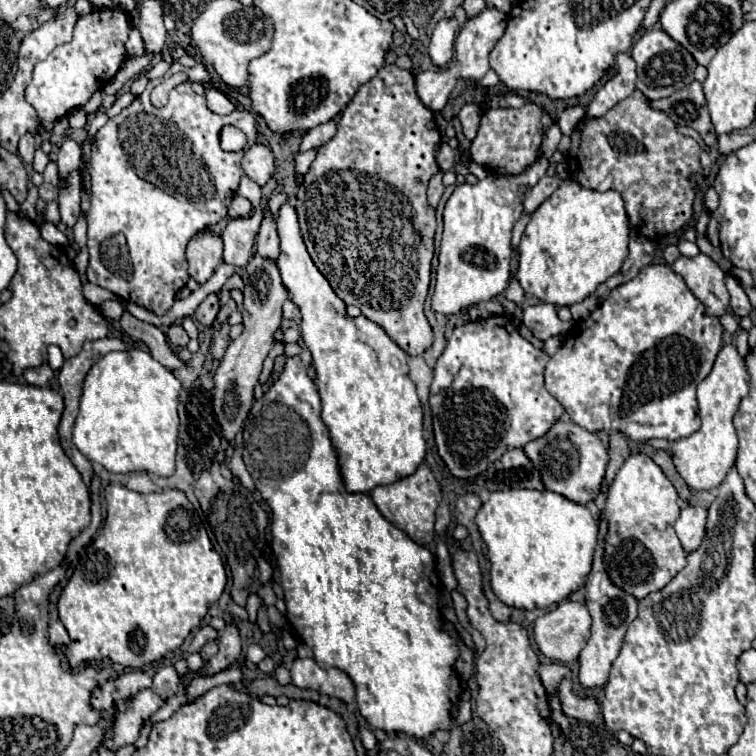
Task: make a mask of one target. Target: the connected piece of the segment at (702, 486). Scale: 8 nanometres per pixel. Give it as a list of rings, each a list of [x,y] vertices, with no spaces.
[[[723,346],[711,374],[697,386],[697,400],[699,400],[699,416],[703,420],[701,428],[677,442],[671,444],[671,458],[681,474],[681,478],[687,482],[691,490],[711,490],[717,488],[723,478],[727,476],[729,468],[733,466],[737,458],[737,432],[733,426],[735,412],[739,408],[739,402],[747,394],[747,370],[745,360],[737,354],[735,346]]]

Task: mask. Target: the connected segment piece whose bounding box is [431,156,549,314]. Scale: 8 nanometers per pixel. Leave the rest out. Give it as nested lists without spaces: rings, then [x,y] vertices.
[[[545,156],[537,158],[521,176],[493,176],[477,184],[461,184],[453,190],[443,212],[443,240],[437,266],[437,284],[431,308],[441,314],[461,314],[479,302],[501,294],[509,284],[511,228],[523,214],[523,192],[533,188],[549,168]]]

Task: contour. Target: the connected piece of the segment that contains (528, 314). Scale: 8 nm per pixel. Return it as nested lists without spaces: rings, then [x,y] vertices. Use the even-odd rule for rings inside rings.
[[[535,304],[523,310],[523,324],[533,332],[535,338],[547,340],[551,336],[571,330],[573,322],[561,322],[553,304]]]

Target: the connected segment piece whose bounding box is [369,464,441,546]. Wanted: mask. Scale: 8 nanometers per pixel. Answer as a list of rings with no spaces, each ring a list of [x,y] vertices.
[[[421,464],[415,474],[407,476],[407,478],[403,478],[399,482],[387,484],[387,486],[377,486],[369,494],[371,494],[371,500],[375,502],[375,506],[379,508],[379,512],[391,524],[395,524],[397,528],[407,532],[407,536],[413,542],[425,546],[425,544],[429,544],[433,540],[433,536],[435,536],[435,530],[433,530],[435,510],[437,510],[439,500],[441,500],[441,488],[439,488],[433,472],[425,464]]]

